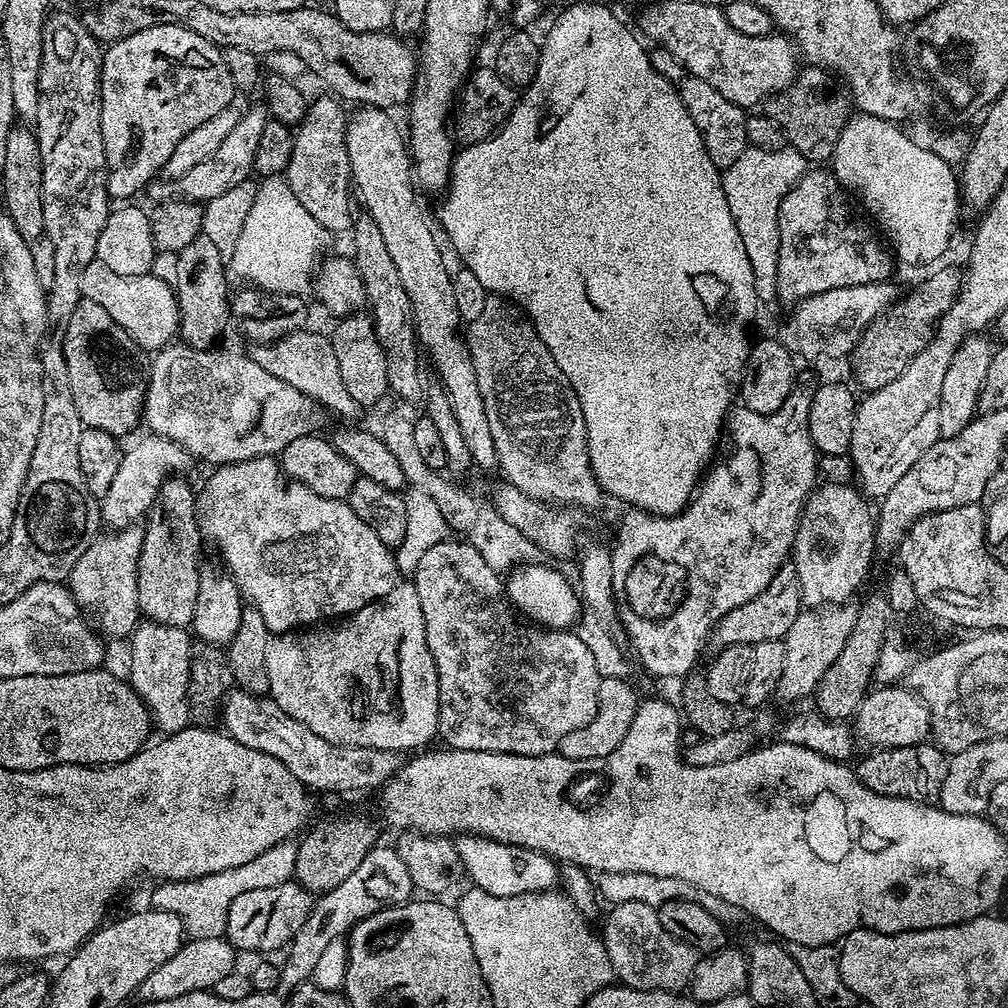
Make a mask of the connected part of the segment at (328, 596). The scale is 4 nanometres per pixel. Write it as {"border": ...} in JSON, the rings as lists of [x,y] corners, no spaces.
{"border":[[[259,456],[253,460],[234,460],[231,464],[221,464],[213,467],[208,476],[208,481],[204,484],[204,489],[198,492],[198,515],[200,517],[200,534],[205,541],[216,544],[220,551],[220,556],[224,559],[223,567],[226,569],[232,580],[240,587],[241,597],[251,607],[262,614],[262,619],[266,622],[269,632],[273,634],[283,634],[285,632],[295,632],[307,629],[309,626],[319,625],[321,622],[331,621],[333,618],[347,618],[359,608],[373,604],[376,600],[381,600],[401,579],[400,568],[396,565],[397,553],[384,545],[382,538],[366,522],[354,512],[347,500],[335,500],[334,498],[322,498],[322,494],[316,494],[304,484],[290,482],[284,475],[279,459],[271,456]]]}

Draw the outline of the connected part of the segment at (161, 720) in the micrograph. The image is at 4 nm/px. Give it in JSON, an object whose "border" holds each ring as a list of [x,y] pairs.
{"border":[[[145,619],[143,622],[137,623],[136,629],[132,631],[130,643],[132,643],[132,657],[128,660],[128,673],[126,673],[126,676],[133,690],[140,695],[142,702],[152,713],[153,725],[157,729],[161,728],[161,733],[164,734],[181,732],[183,728],[189,727],[188,683],[190,682],[190,662],[194,651],[194,640],[189,629],[166,626]]]}

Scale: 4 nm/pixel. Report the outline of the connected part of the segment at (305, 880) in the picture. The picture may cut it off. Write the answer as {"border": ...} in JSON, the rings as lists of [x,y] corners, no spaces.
{"border":[[[340,816],[337,820],[314,824],[303,833],[304,841],[299,841],[296,847],[294,880],[313,894],[323,894],[334,890],[338,882],[345,880],[362,863],[362,858],[366,858],[366,854],[377,843],[376,832],[360,816],[352,816],[349,820]]]}

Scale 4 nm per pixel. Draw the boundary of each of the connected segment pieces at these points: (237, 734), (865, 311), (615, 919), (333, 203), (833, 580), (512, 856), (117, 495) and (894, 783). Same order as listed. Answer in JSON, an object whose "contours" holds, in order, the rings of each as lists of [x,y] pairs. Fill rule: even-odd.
{"contours":[[[[233,690],[228,693],[222,705],[222,725],[223,731],[232,736],[242,746],[250,746],[250,750],[262,750],[262,754],[270,754],[270,758],[278,758],[298,782],[302,782],[309,790],[317,788],[320,792],[364,792],[367,788],[379,790],[383,788],[386,781],[399,773],[402,767],[401,753],[394,750],[374,750],[374,746],[342,746],[334,742],[326,742],[326,738],[321,738],[310,730],[298,718],[290,718],[286,710],[282,710],[268,696],[255,696],[249,692]]],[[[879,280],[858,286],[842,286],[838,290],[797,300],[784,324],[782,342],[796,358],[805,356],[808,360],[816,360],[819,356],[825,356],[828,360],[840,360],[843,356],[844,359],[851,357],[866,326],[870,326],[870,322],[882,315],[897,299],[898,291],[892,282]]],[[[640,901],[613,903],[604,920],[604,949],[614,966],[616,980],[623,987],[651,992],[683,993],[691,985],[698,953],[686,942],[674,938],[658,918],[656,909]]],[[[328,96],[321,100],[313,99],[304,121],[295,129],[294,154],[290,154],[286,179],[290,190],[294,190],[294,198],[302,202],[302,207],[313,216],[314,222],[321,224],[330,234],[347,233],[358,215],[350,154],[347,153],[348,116],[344,112],[345,105],[339,99]]],[[[827,482],[821,483],[804,501],[790,563],[798,570],[802,601],[807,607],[823,608],[851,601],[867,578],[876,543],[874,508],[867,503],[871,504],[851,483]]],[[[471,834],[457,835],[454,843],[464,867],[464,876],[472,879],[471,883],[475,887],[486,890],[486,894],[510,897],[531,892],[550,892],[560,884],[557,861],[543,852]]],[[[148,434],[145,437],[145,440],[138,441],[129,452],[127,449],[121,455],[118,475],[115,476],[114,482],[110,482],[110,490],[106,490],[106,494],[99,501],[101,521],[109,529],[129,528],[141,521],[147,515],[149,508],[152,507],[165,480],[169,479],[173,474],[184,474],[184,471],[194,463],[194,457],[181,444],[175,444],[174,441],[168,440],[164,436]]],[[[925,742],[901,748],[882,748],[869,751],[854,764],[856,777],[870,790],[883,796],[923,801],[937,791],[948,769],[945,753],[935,743]]]]}

